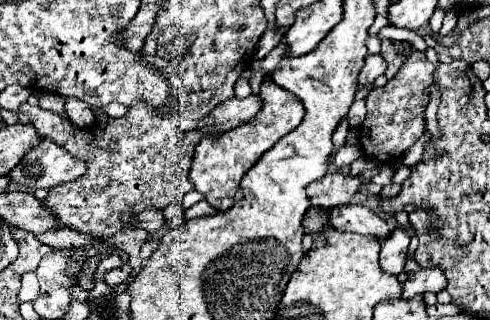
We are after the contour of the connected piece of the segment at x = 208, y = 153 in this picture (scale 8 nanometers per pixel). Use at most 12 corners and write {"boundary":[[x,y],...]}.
{"boundary":[[262,81],[254,119],[204,137],[190,181],[218,211],[240,179],[304,119],[302,101]]}

